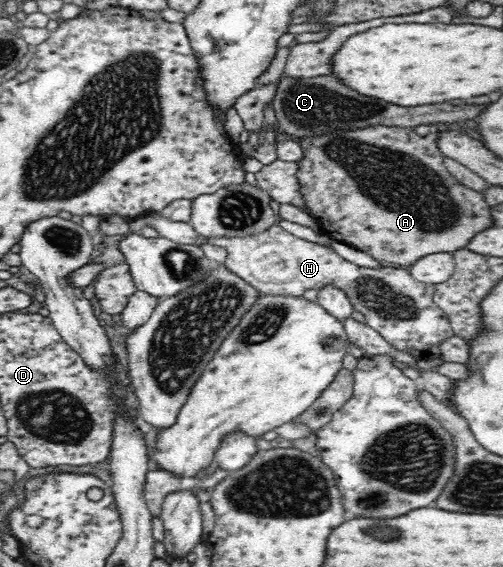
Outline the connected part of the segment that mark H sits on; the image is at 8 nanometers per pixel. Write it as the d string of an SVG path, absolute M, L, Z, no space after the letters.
M278 223L267 227L265 231L253 233L253 235L231 235L225 237L203 237L198 245L201 247L207 243L218 243L227 250L224 265L233 273L241 276L247 283L251 283L261 291L261 295L277 295L281 297L303 298L307 289L339 289L345 292L353 309L363 313L364 323L373 328L386 343L391 344L395 350L409 353L414 359L431 359L440 356L439 345L454 334L451 323L445 312L434 302L434 284L417 281L407 268L395 265L384 265L380 267L361 267L341 257L333 248L312 243L299 237L293 236Z

